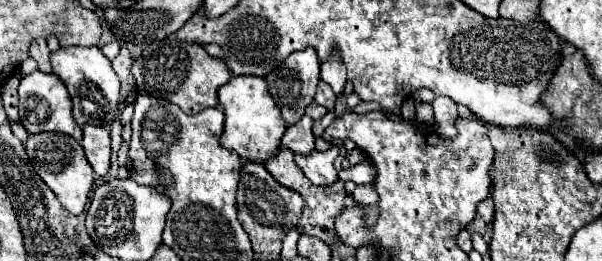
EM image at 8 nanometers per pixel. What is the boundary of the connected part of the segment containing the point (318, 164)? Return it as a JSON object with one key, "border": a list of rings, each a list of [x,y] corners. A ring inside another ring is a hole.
{"border":[[[332,146],[326,152],[312,150],[312,154],[308,154],[308,156],[294,154],[294,160],[300,166],[300,170],[304,170],[306,178],[312,184],[316,184],[316,186],[328,186],[328,184],[336,182],[336,178],[338,178],[336,168],[334,168],[334,160],[336,160],[338,152],[340,152],[338,146]]]}

